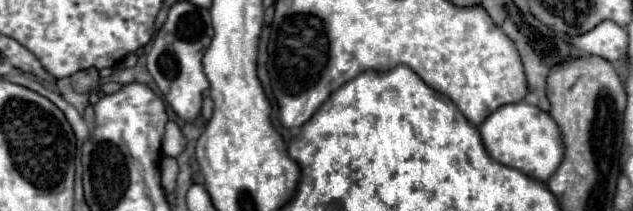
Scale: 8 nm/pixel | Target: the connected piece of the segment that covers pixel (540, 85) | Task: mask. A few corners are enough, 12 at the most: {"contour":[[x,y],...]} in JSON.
{"contour":[[514,22],[502,30],[516,44],[522,58],[528,94],[524,102],[548,112],[548,68],[528,46]]}

